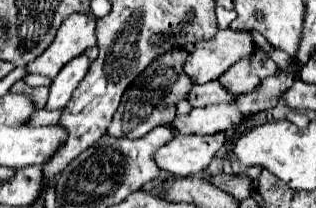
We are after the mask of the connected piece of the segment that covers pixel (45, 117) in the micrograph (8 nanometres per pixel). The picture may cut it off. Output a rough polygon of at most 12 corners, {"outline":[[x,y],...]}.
{"outline":[[35,111],[29,125],[57,125],[59,111]]}

